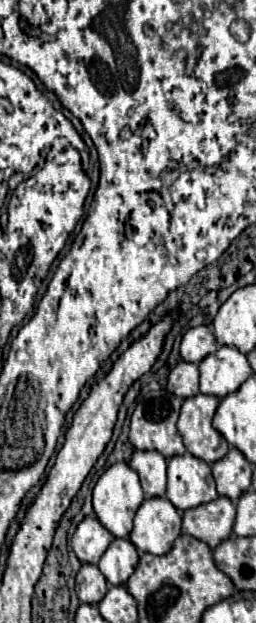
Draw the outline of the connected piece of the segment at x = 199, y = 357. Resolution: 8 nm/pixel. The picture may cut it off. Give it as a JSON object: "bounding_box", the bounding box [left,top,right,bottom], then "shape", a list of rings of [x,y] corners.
{"bounding_box":[180,326,218,364],"shape":[[[208,326],[190,328],[184,334],[182,344],[180,344],[182,360],[192,362],[192,364],[200,364],[206,356],[210,356],[210,352],[216,352],[216,350],[218,350],[218,344]]]}

